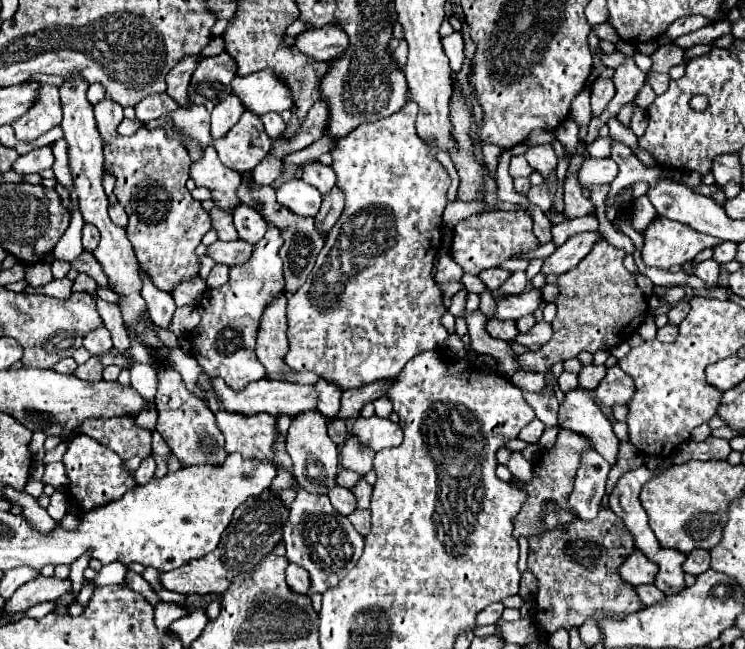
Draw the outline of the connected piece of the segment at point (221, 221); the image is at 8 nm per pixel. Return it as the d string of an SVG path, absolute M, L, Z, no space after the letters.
M213 206L207 214L211 216L211 228L217 230L219 240L237 240L237 230L233 228L233 218L231 218L231 214L223 212L223 210L217 208L217 206Z

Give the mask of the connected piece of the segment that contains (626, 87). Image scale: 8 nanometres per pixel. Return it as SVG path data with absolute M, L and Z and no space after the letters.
M619 40L619 42L615 44L615 48L617 48L617 52L623 52L623 54L627 56L627 60L625 60L621 66L615 68L613 82L615 82L617 92L615 92L613 100L609 102L609 106L603 110L603 114L601 114L601 116L595 116L595 118L591 120L589 132L584 139L585 142L583 142L585 148L599 136L599 128L603 126L603 124L606 124L609 118L617 116L617 112L619 112L627 102L633 100L633 96L637 94L637 90L641 88L641 84L645 84L645 76L647 76L647 74L641 72L641 70L635 66L635 62L633 62L635 46L629 44L629 42L625 42L625 40Z

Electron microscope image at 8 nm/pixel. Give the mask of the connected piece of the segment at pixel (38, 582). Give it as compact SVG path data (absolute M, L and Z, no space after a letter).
M37 576L29 582L25 582L23 586L17 588L17 592L5 602L3 614L17 614L17 612L27 612L31 606L41 604L41 602L55 602L59 600L63 594L67 594L71 590L71 580L59 580L59 578L45 578L45 576Z

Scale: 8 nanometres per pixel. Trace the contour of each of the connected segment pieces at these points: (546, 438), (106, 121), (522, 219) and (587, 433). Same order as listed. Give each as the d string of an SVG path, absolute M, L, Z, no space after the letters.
M555 426L555 428L547 428L547 430L544 430L539 440L538 447L540 449L549 449L551 446L554 446L557 439L557 432L559 432L559 426Z
M105 96L93 108L95 108L97 128L99 128L101 136L103 136L103 140L111 140L113 136L117 136L117 126L123 120L123 106L117 104L113 98Z
M489 210L489 212L473 214L455 226L453 260L469 274L479 274L481 270L495 268L501 262L509 260L513 254L529 252L539 246L531 226L533 226L533 220L525 210L517 210L517 212Z
M575 388L565 394L559 406L559 426L585 436L611 466L617 462L619 440L613 434L611 422L585 388Z

